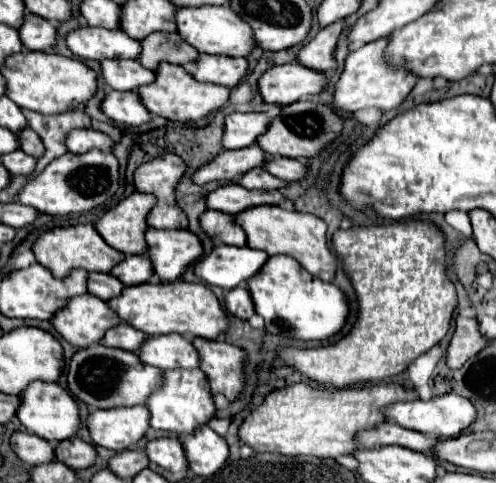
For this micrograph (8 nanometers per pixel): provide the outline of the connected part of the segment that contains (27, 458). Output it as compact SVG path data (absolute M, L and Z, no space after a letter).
M14 432L10 438L10 444L12 444L12 450L18 454L18 458L28 466L40 466L56 458L54 446L48 440L42 440L28 432Z

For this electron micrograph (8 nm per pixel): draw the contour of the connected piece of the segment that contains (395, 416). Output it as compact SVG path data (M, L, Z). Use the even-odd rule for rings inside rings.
M444 394L444 396L436 396L428 402L414 400L414 402L392 404L390 408L386 408L386 418L394 420L396 424L400 424L404 428L422 432L422 434L430 434L430 436L436 436L436 438L454 438L474 424L476 408L472 406L470 400L466 400L458 394Z

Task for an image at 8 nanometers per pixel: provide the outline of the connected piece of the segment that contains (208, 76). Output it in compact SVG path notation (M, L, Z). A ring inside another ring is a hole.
M200 54L196 60L196 74L194 78L200 82L210 82L210 84L220 84L226 88L234 88L246 74L248 74L248 60L244 58L228 58L228 56L210 56L210 54Z

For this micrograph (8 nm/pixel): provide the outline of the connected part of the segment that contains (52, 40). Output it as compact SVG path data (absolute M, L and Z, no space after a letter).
M26 14L20 38L32 52L50 52L56 46L56 26L36 14Z

